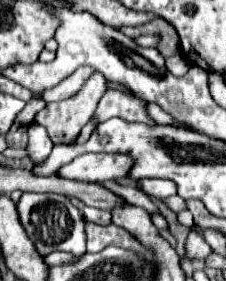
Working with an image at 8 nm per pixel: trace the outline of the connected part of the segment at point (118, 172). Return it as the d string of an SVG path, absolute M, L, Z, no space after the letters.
M83 154L71 164L59 170L61 178L79 180L79 182L103 182L103 180L121 180L127 178L133 168L133 158L129 154Z

